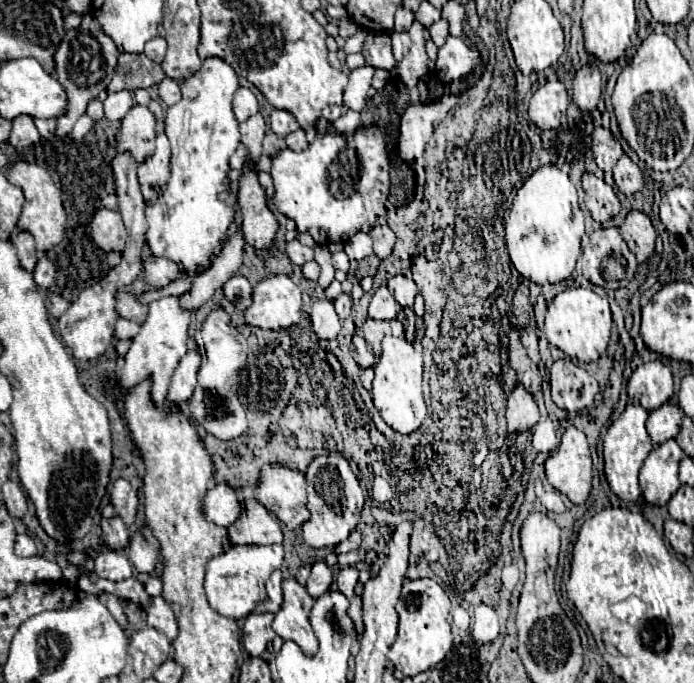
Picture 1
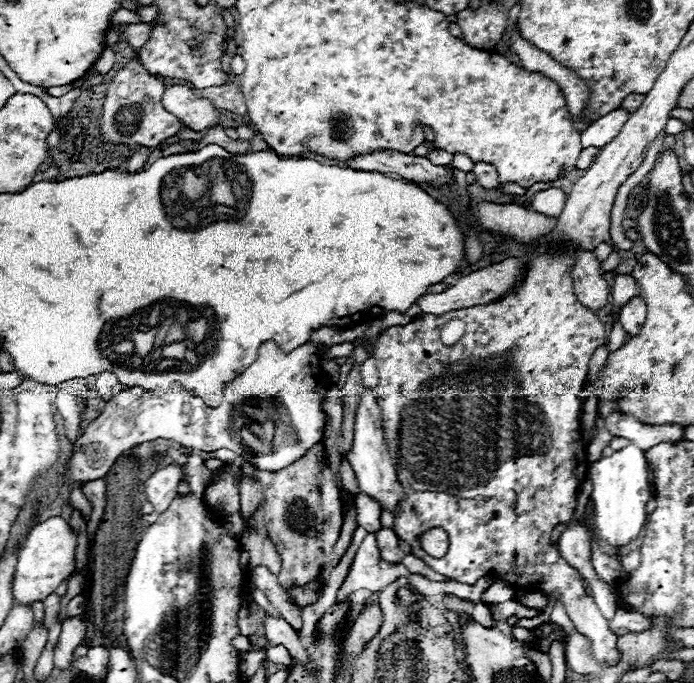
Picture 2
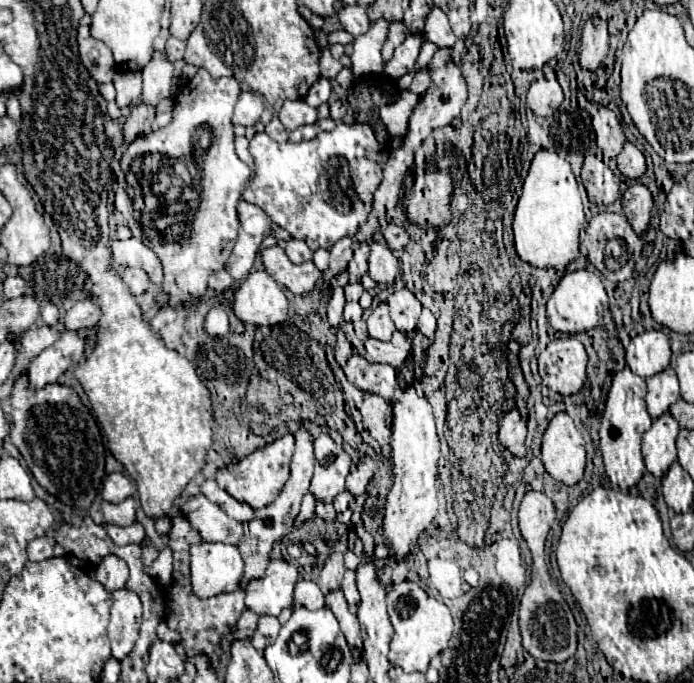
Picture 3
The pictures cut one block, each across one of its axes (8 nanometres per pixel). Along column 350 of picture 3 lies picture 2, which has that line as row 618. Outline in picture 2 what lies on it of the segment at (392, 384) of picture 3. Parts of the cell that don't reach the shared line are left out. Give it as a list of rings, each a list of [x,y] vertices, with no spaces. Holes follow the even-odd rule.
[[[366,604],[360,616],[356,618],[356,624],[350,632],[346,642],[345,650],[347,653],[358,654],[366,648],[366,644],[374,638],[374,634],[382,626],[382,610],[378,604]]]

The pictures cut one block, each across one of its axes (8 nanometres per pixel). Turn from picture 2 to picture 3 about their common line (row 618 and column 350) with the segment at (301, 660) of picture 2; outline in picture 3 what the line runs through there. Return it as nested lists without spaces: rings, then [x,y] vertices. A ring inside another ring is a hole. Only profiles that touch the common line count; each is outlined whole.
[[[362,242],[360,248],[353,254],[352,260],[348,264],[348,274],[350,274],[350,284],[360,282],[360,278],[368,272],[368,264],[366,264],[366,256],[368,256],[368,242]]]

